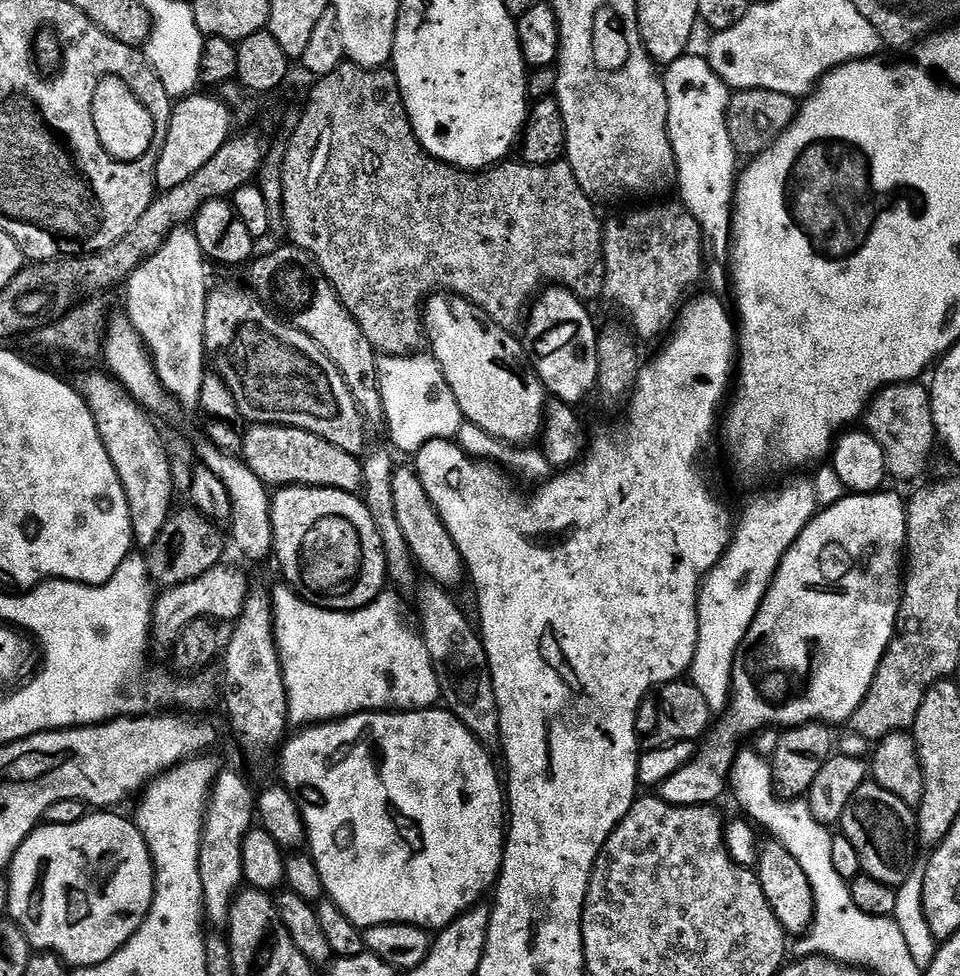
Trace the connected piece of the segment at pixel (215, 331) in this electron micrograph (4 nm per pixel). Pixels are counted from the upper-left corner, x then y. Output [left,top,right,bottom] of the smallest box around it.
[204,288,366,452]

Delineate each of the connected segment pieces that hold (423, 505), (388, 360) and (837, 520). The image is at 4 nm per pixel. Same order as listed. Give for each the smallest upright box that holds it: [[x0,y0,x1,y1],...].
[[392,467,463,584],[378,357,464,445],[658,490,908,808]]

